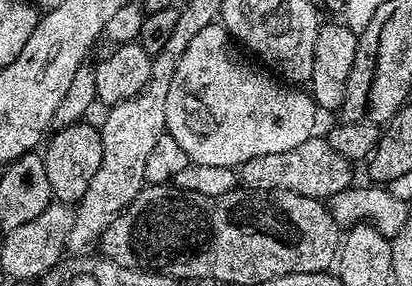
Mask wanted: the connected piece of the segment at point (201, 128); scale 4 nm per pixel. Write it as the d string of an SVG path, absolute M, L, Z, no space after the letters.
M213 24L202 28L202 32L198 32L198 36L194 36L194 40L190 40L186 52L182 52L182 56L178 60L176 71L174 72L174 80L170 80L170 92L166 96L166 132L170 136L174 136L174 140L178 140L178 144L182 144L182 148L186 151L189 162L218 164L219 166L239 168L244 162L254 156L289 152L292 148L298 147L298 144L303 144L306 140L310 140L317 133L316 114L318 114L318 107L311 93L304 88L289 88L279 77L273 76L263 69L260 69L261 71L255 70L250 63L243 62L243 60L236 55L235 49L237 50L237 47L234 45L234 39L232 35L229 34L228 29L224 27L223 24Z

